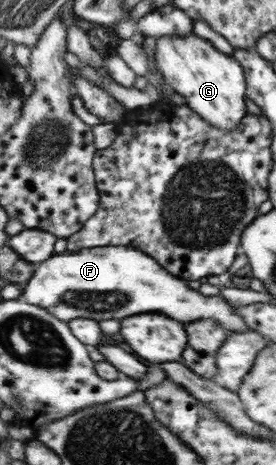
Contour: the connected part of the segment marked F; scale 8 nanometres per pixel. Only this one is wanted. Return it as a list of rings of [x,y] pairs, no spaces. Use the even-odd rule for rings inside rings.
[[[107,246],[88,247],[81,251],[65,251],[55,254],[53,259],[45,261],[39,265],[37,275],[33,281],[27,285],[25,295],[21,297],[25,303],[35,303],[41,307],[47,307],[53,315],[57,315],[63,321],[73,321],[77,317],[89,317],[97,321],[105,319],[125,319],[133,317],[137,313],[165,313],[171,315],[173,319],[179,319],[183,323],[187,321],[199,321],[199,319],[217,319],[223,327],[233,333],[243,333],[251,331],[246,320],[243,319],[235,308],[221,294],[218,296],[207,296],[200,293],[188,280],[172,274],[155,256],[147,252],[139,251],[131,246]]]

